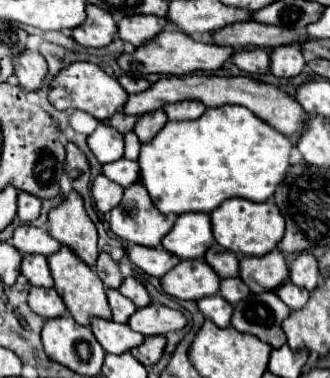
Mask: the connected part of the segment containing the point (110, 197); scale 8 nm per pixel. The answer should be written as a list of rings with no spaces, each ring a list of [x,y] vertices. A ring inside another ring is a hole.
[[[99,174],[91,186],[93,198],[95,198],[95,206],[101,214],[107,214],[111,208],[115,208],[121,198],[123,198],[123,188],[115,182],[111,182],[109,178],[105,178],[103,174]]]

